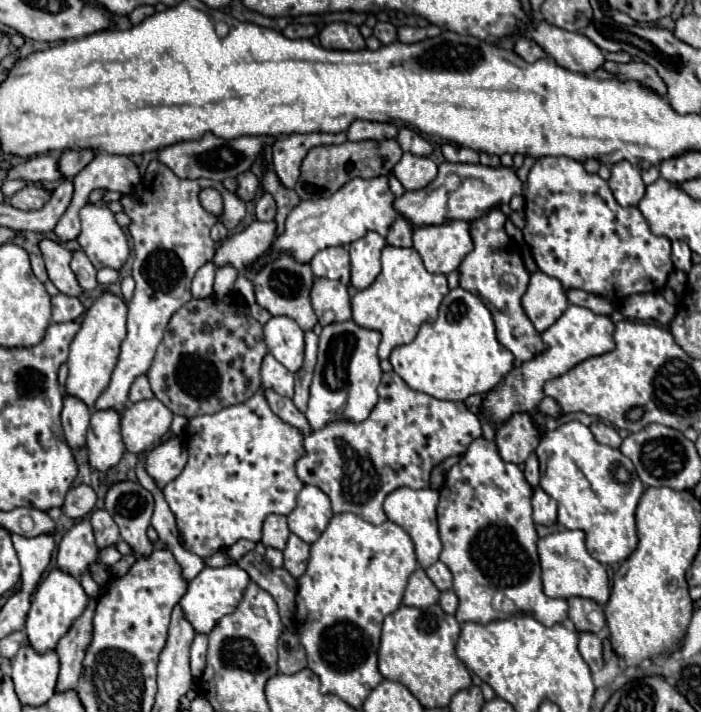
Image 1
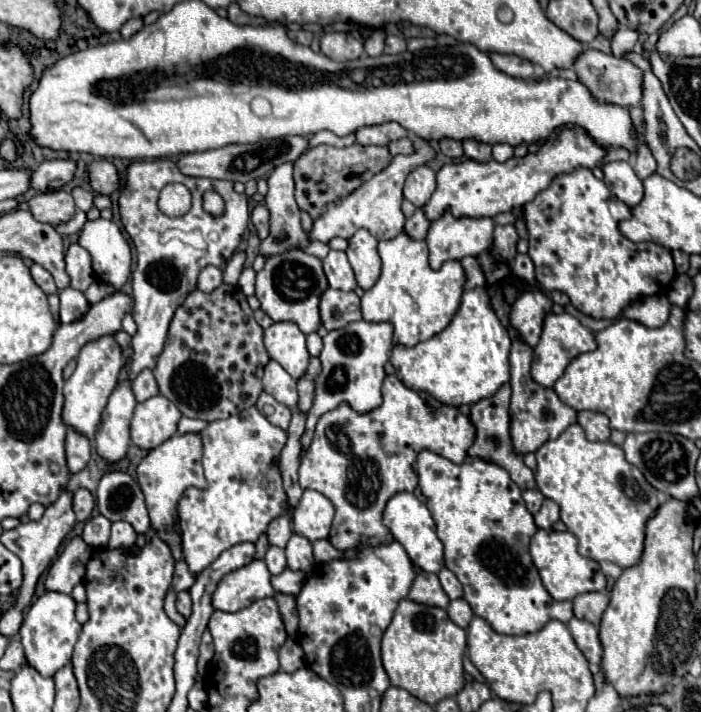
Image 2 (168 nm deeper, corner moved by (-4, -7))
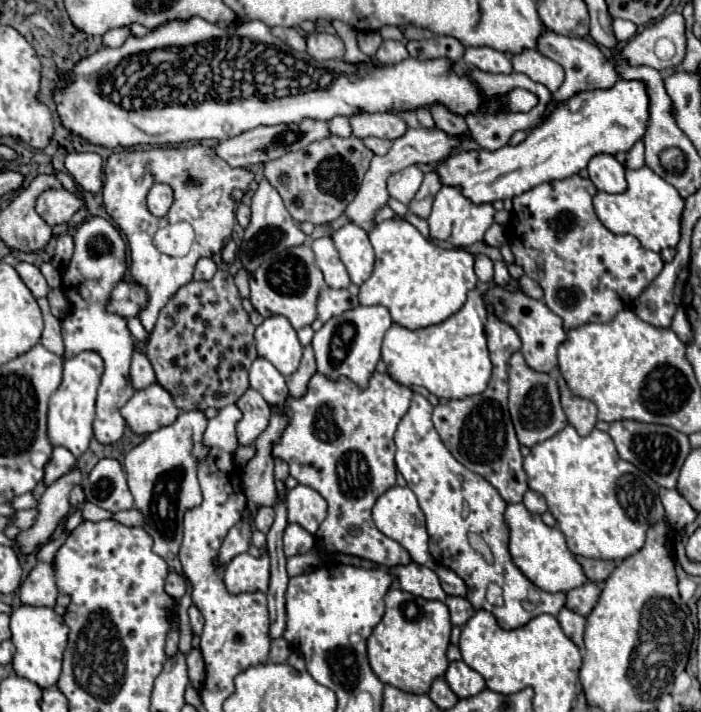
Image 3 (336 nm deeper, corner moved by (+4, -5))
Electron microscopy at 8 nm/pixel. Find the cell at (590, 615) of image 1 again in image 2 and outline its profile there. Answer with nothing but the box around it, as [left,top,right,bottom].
[574,593,608,625]

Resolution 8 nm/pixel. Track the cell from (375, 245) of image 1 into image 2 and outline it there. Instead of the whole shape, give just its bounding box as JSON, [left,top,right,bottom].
[346,229,380,289]

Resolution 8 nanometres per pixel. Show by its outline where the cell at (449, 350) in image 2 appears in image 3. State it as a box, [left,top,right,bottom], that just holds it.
[382,283,492,401]

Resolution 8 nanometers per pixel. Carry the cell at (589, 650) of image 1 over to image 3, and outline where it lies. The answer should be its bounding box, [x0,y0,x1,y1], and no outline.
[558,607,586,649]

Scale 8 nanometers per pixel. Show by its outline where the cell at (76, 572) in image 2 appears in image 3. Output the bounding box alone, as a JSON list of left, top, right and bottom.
[20,563,58,607]

